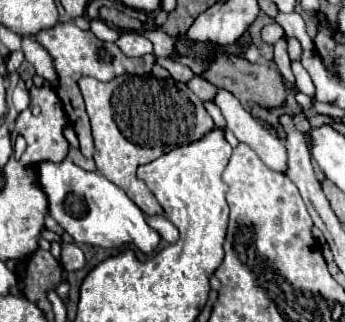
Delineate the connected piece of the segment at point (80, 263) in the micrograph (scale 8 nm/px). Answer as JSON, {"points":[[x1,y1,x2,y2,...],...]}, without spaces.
{"points":[[62,243,60,261,66,271,76,271,84,267,84,253,74,243]]}

